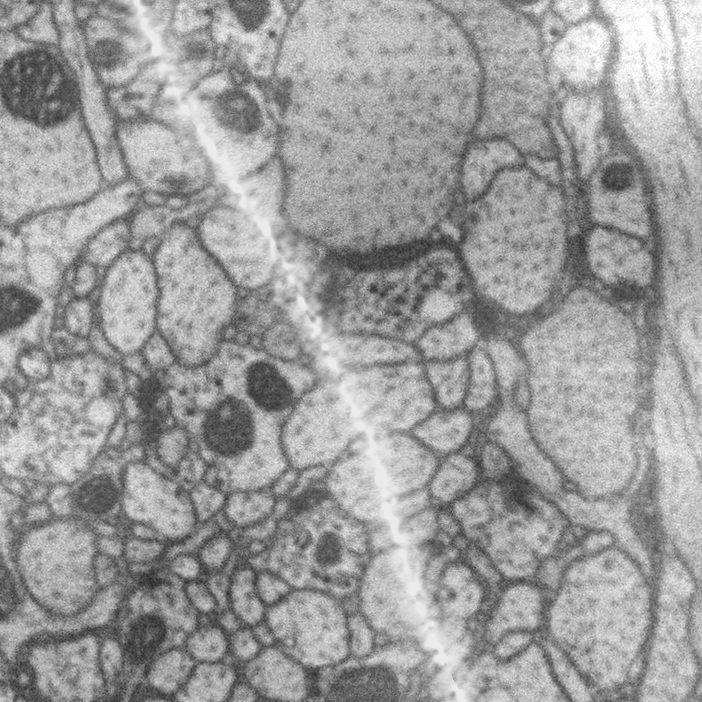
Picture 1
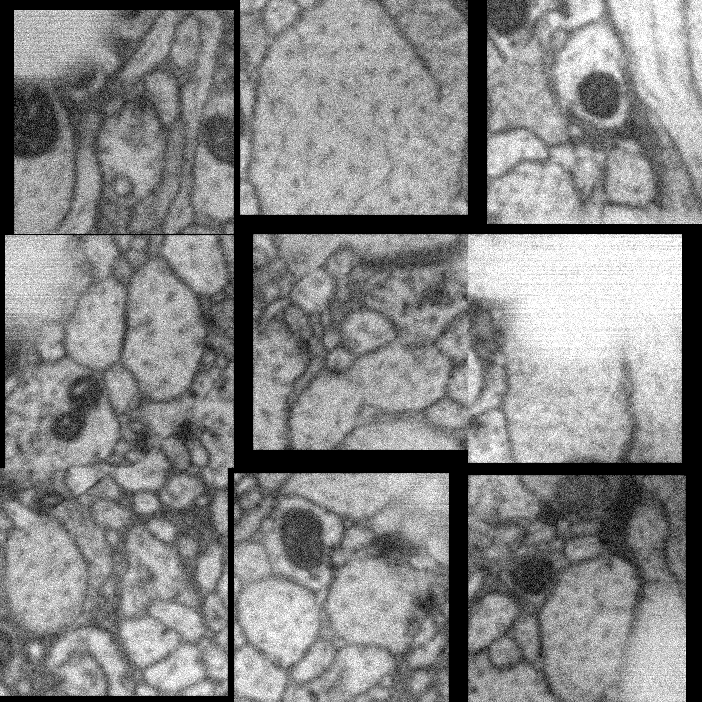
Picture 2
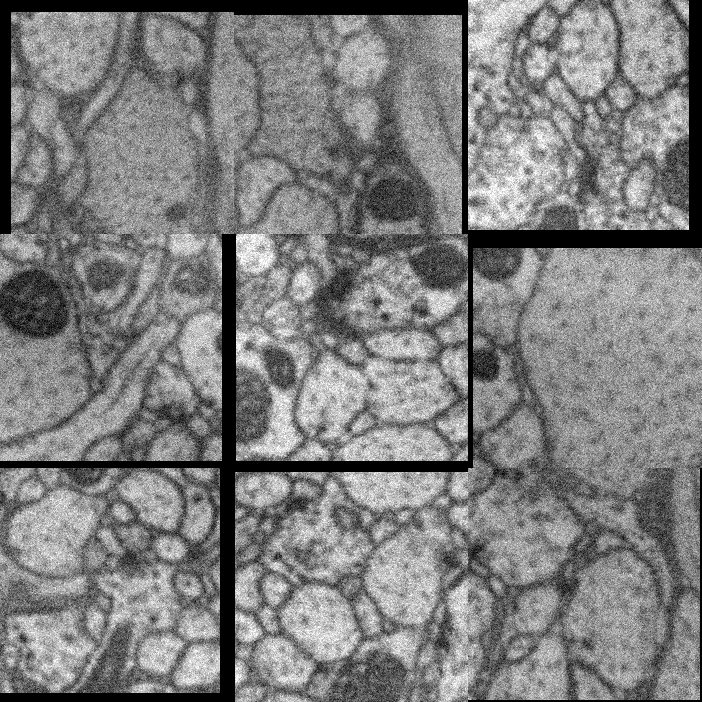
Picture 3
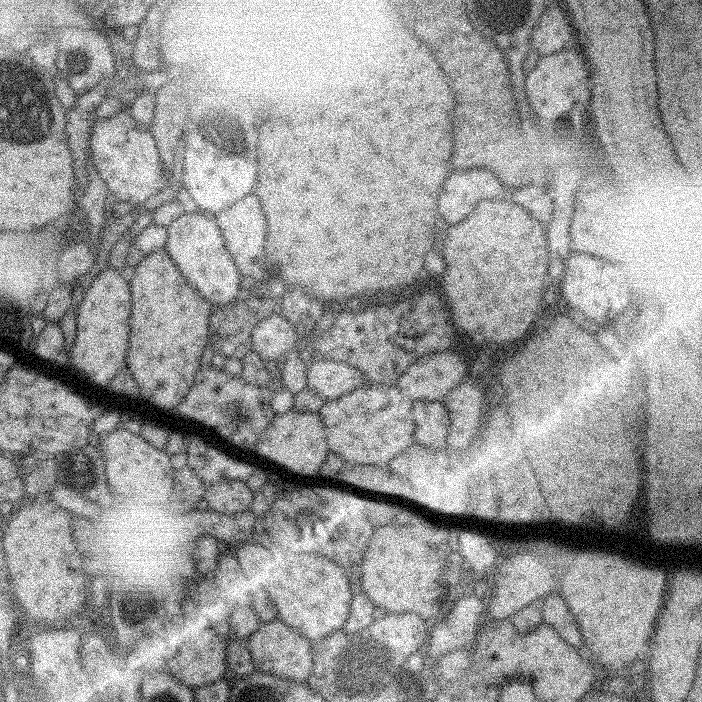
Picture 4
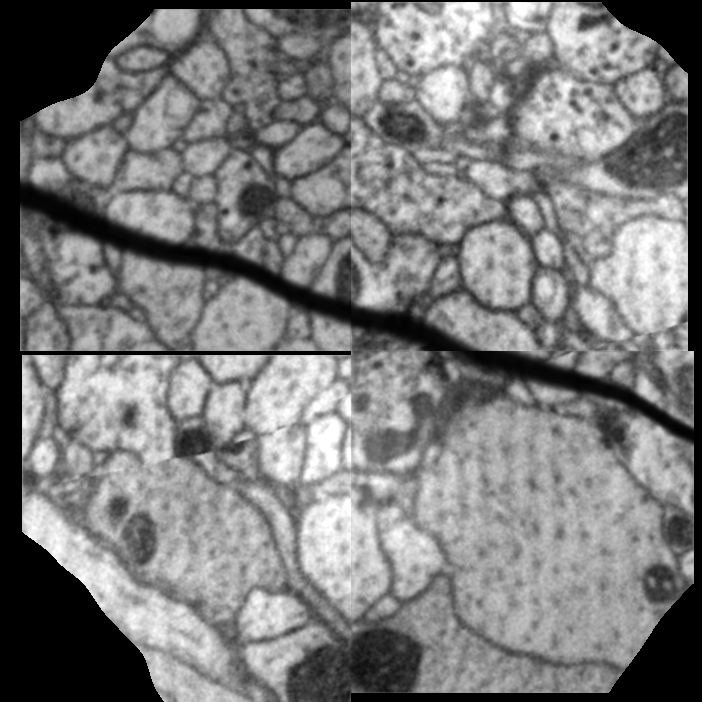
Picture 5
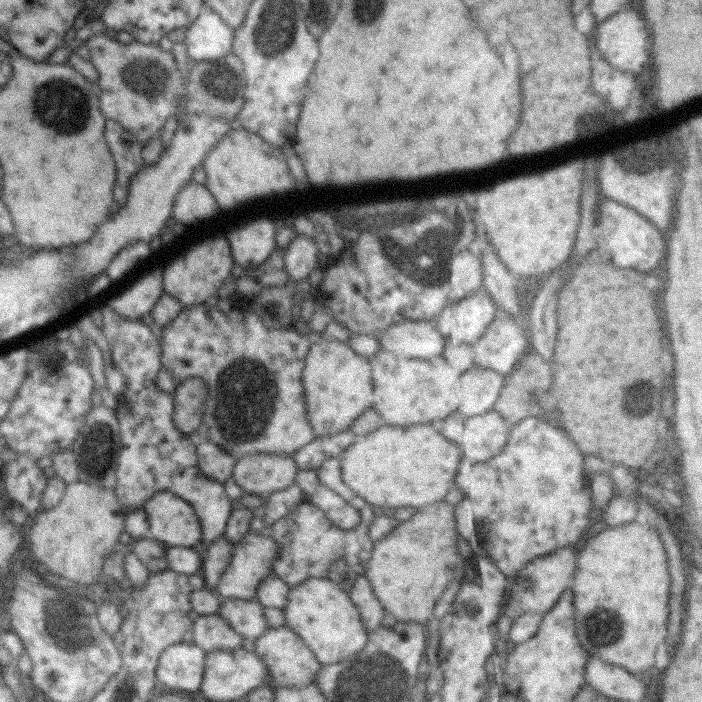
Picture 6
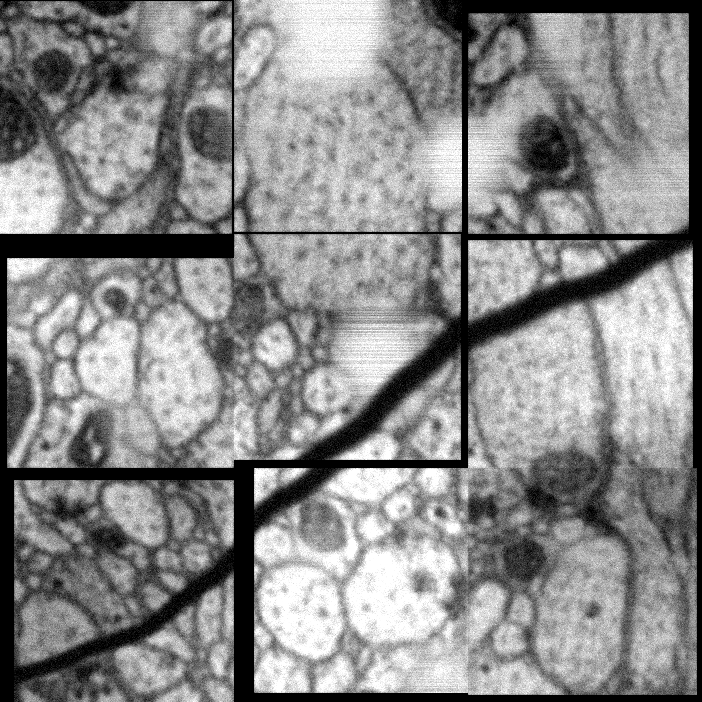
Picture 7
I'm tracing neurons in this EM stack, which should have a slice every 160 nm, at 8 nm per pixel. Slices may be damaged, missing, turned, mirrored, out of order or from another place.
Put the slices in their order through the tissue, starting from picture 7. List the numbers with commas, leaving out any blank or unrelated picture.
7, 2, 4, 1, 3, 6, 5

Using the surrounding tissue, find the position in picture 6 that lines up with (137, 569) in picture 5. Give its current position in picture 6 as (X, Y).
(682, 378)

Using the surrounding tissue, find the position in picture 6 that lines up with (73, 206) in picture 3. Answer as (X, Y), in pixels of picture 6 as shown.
(525, 398)

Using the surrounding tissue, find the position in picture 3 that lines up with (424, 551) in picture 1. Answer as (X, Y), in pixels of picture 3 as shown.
(432, 561)

